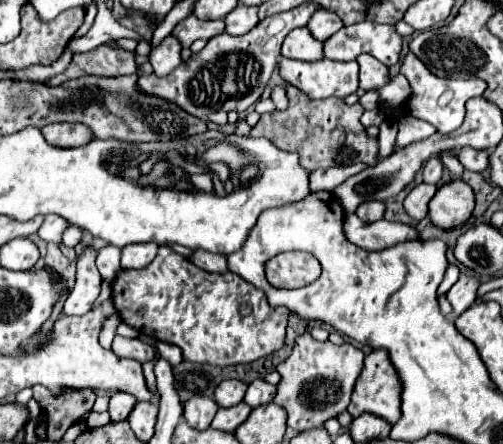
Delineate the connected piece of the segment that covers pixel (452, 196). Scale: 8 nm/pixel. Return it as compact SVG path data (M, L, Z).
M463 180L443 184L429 202L429 220L439 228L465 224L473 212L473 190Z

